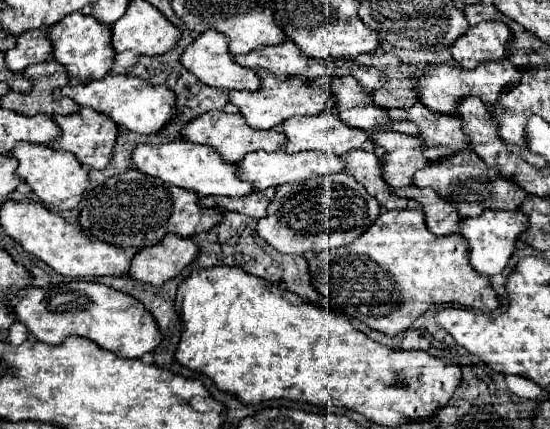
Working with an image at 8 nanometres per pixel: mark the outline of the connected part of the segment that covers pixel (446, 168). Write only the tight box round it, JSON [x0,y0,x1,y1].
[415,151,529,217]

